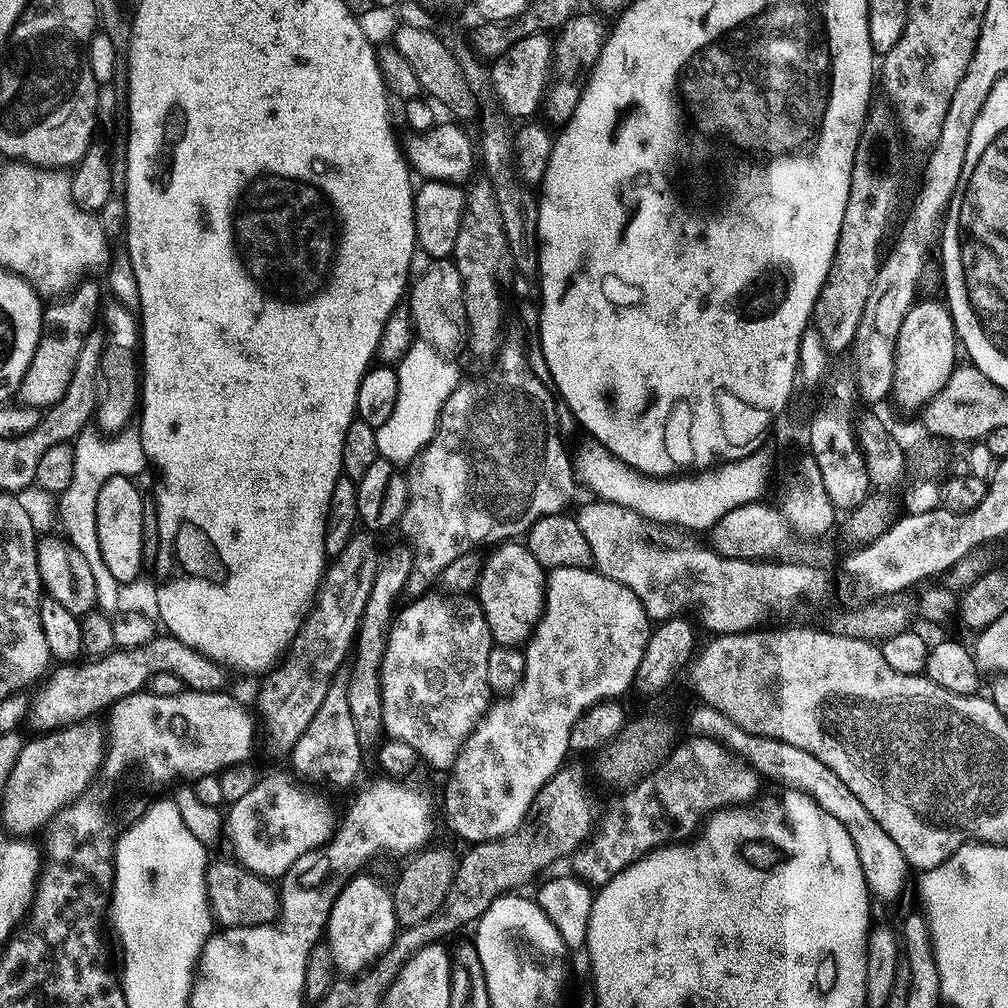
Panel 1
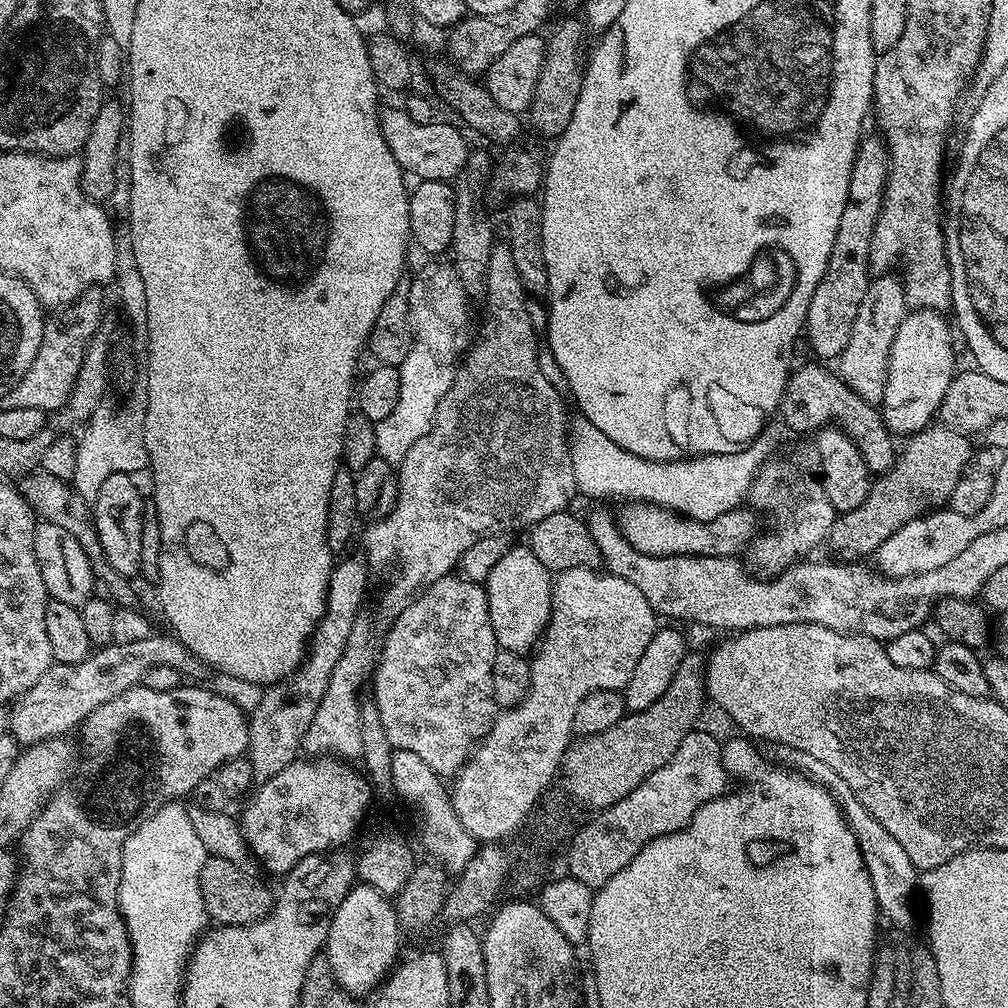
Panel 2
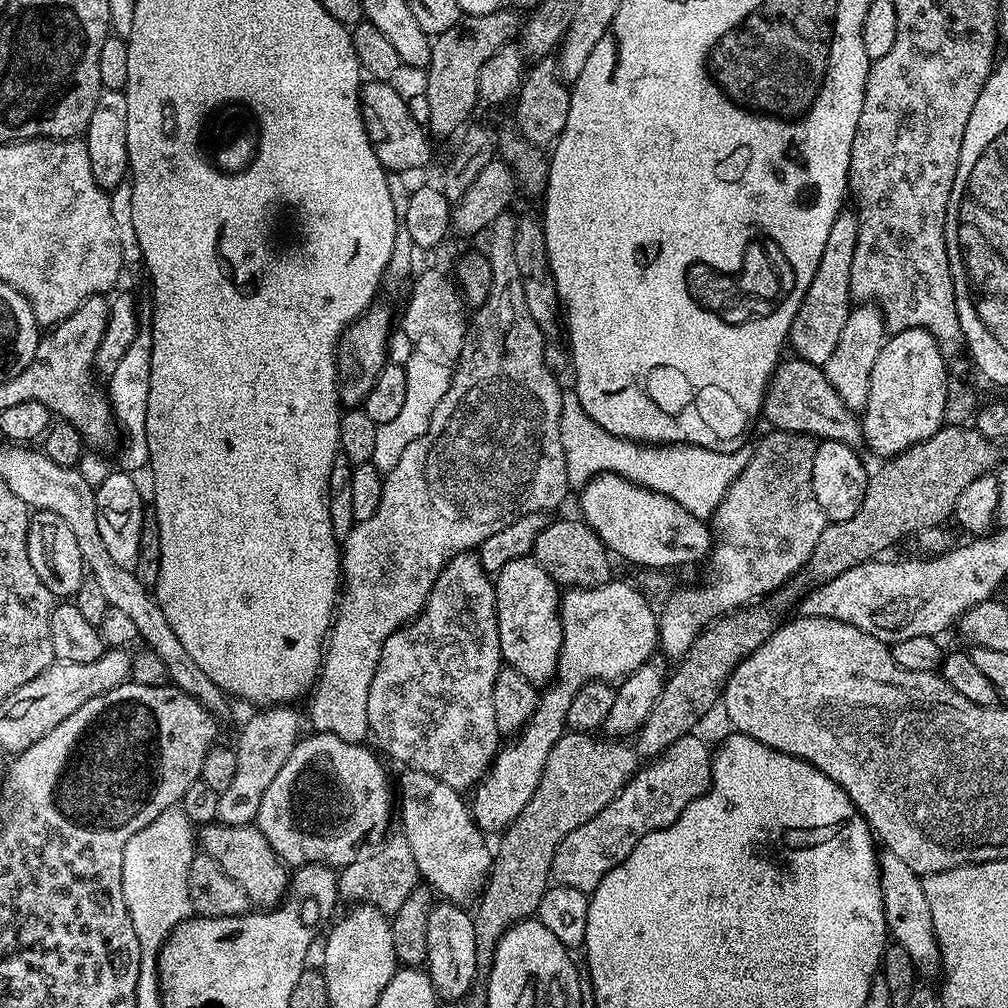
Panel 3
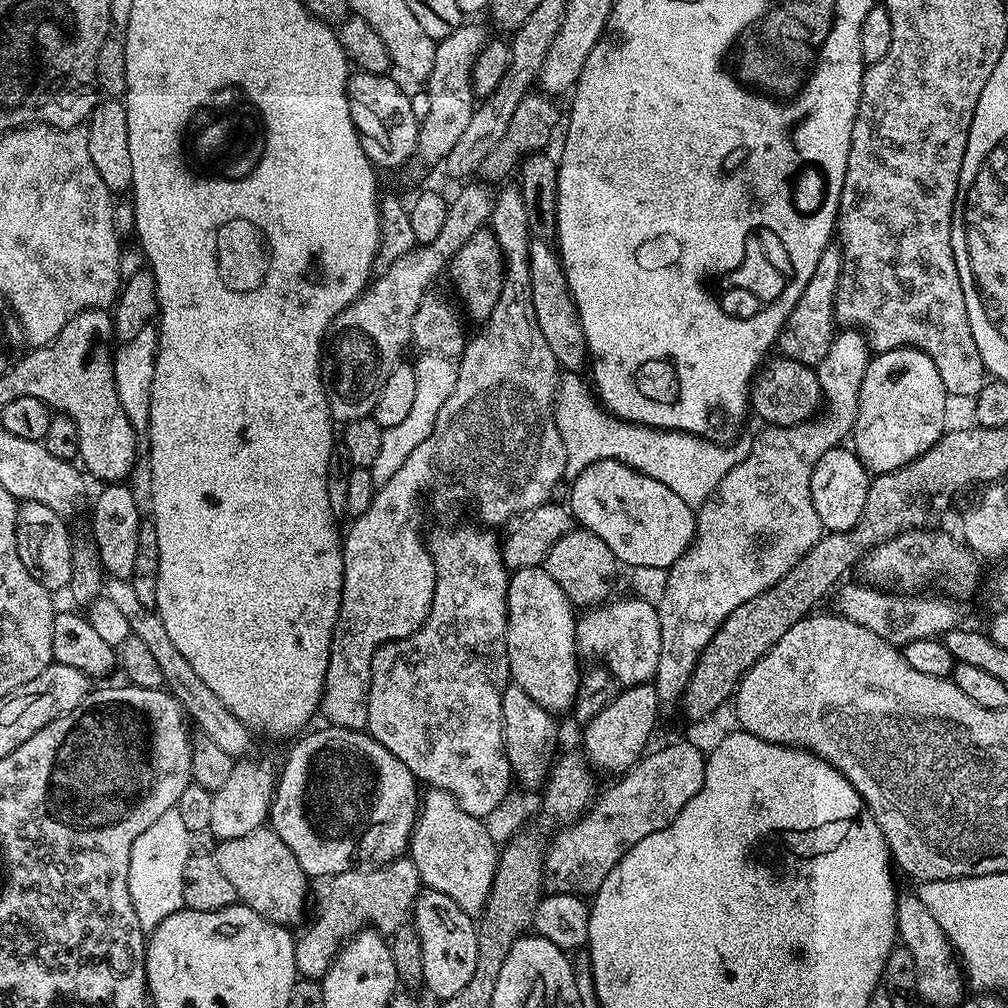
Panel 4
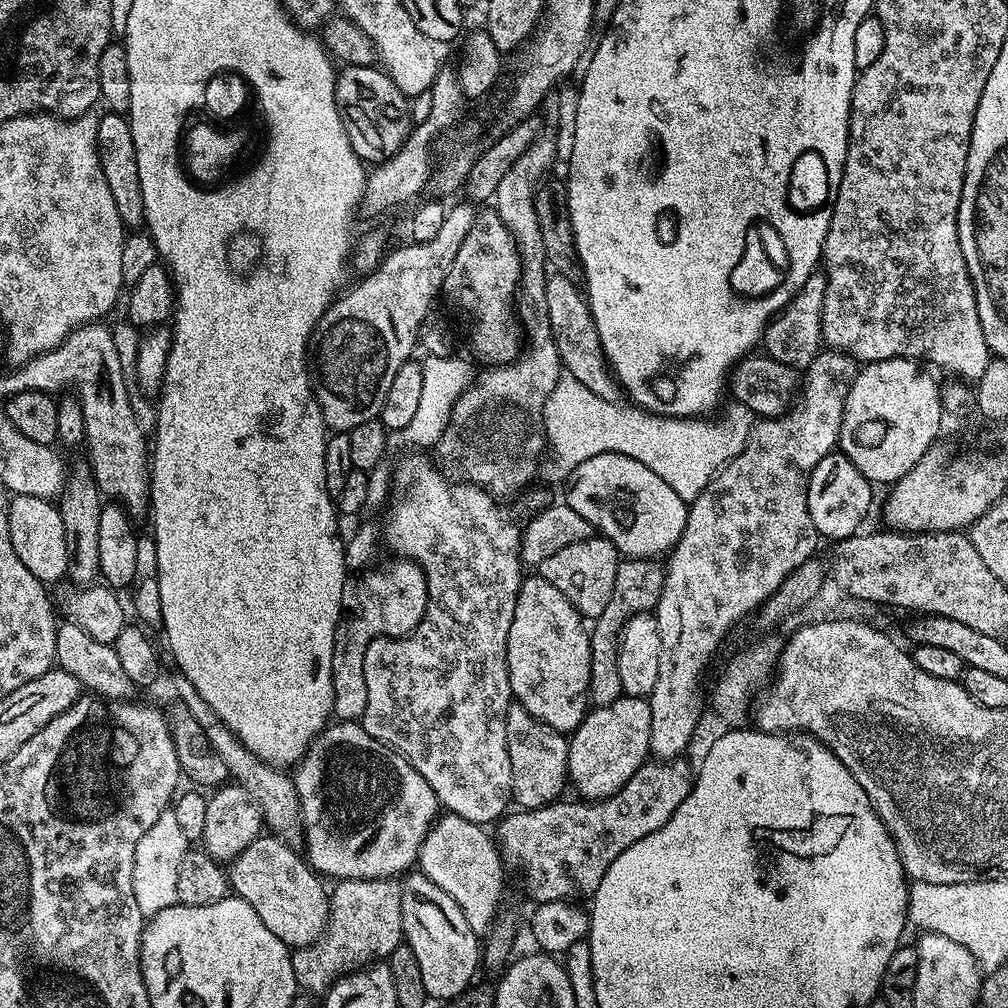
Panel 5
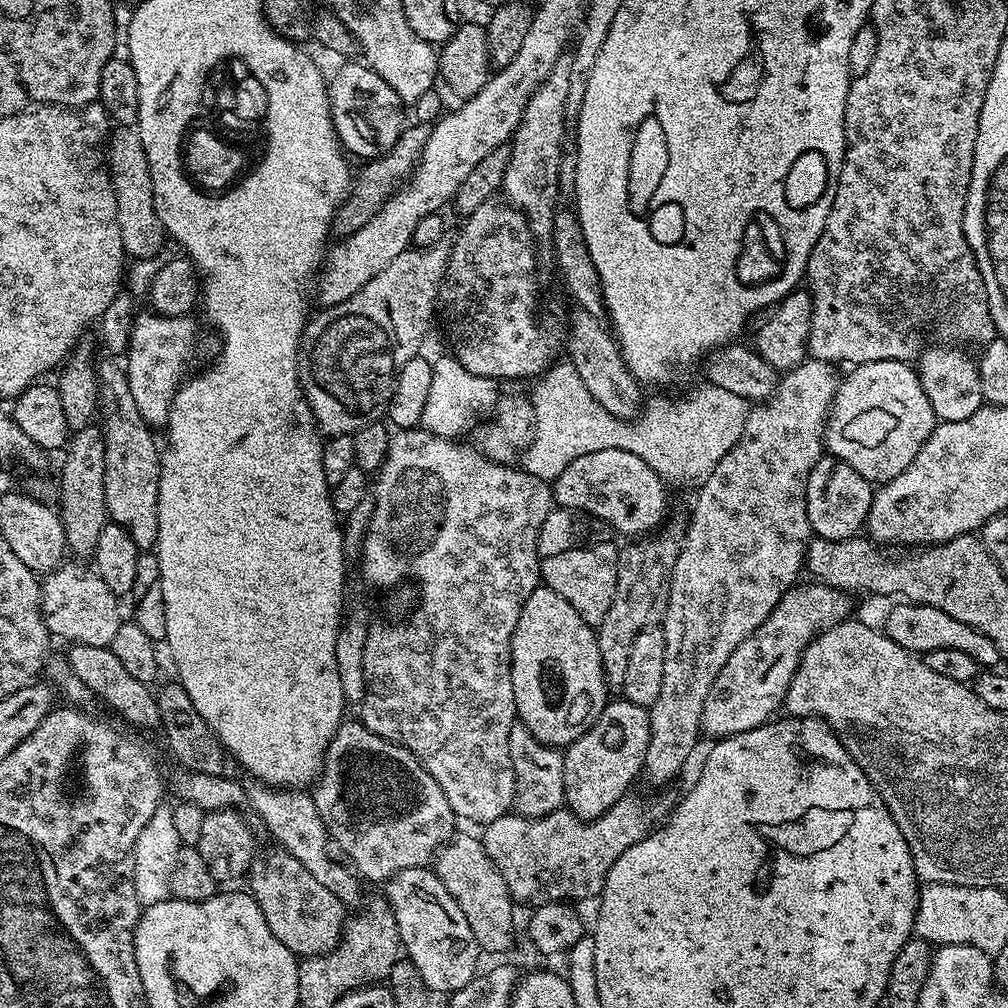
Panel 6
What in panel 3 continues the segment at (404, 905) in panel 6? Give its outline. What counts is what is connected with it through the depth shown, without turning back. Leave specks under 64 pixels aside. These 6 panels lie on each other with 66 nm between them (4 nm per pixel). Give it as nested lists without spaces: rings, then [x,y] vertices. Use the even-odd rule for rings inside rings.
[[[436,902],[433,903],[426,922],[426,971],[432,979],[432,985],[436,987],[437,997],[444,1002],[467,996],[478,976],[472,916],[464,911],[463,907],[451,902]]]

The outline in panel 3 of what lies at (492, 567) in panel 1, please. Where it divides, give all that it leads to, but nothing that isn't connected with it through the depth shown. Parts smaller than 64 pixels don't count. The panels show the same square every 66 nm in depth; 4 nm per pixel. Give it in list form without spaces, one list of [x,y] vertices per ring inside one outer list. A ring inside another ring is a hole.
[[[531,555],[523,556],[502,566],[502,570],[495,573],[494,583],[500,654],[503,663],[518,670],[518,674],[525,676],[532,684],[547,685],[555,677],[557,668],[560,667],[561,589]]]

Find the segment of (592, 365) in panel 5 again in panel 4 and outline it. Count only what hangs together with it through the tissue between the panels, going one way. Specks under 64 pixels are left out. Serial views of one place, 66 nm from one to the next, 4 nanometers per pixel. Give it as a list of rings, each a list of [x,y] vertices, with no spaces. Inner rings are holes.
[[[533,239],[528,245],[528,265],[534,314],[538,318],[538,326],[542,334],[546,337],[546,343],[550,345],[550,350],[554,350],[554,358],[561,369],[579,373],[580,367],[583,364],[585,367],[588,360],[588,347],[557,249],[547,240]]]

